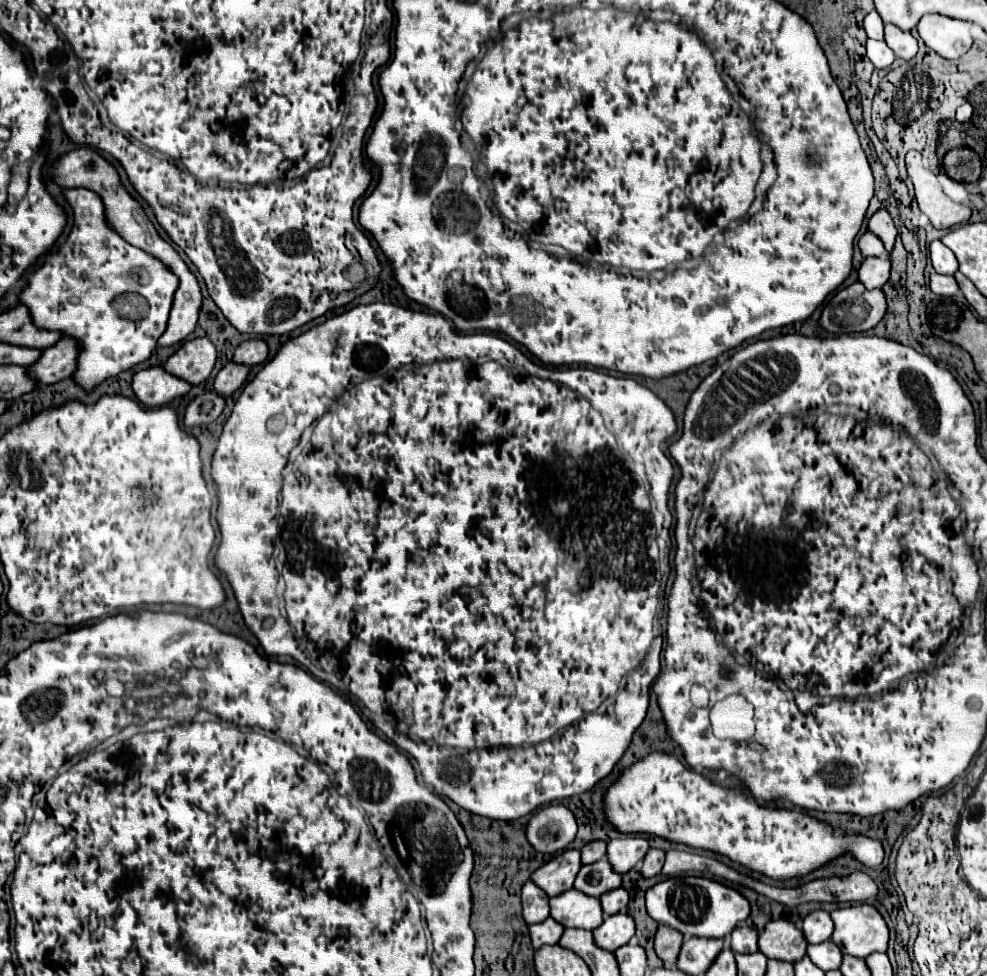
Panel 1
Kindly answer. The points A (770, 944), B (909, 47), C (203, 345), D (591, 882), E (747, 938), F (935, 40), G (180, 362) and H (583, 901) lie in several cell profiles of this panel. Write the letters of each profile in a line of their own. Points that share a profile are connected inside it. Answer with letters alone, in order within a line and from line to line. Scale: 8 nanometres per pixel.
A
B
C G
D
E
F
H

